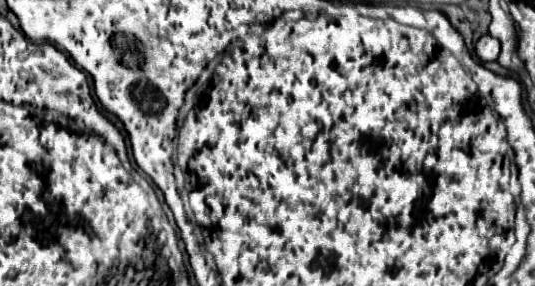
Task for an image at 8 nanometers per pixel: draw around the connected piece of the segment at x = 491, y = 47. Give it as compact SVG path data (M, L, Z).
M483 35L477 41L475 51L483 61L495 61L499 57L499 53L501 53L501 43L499 43L499 39L495 39L491 35Z

